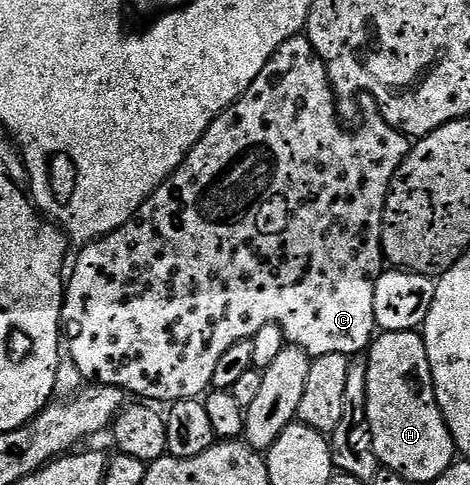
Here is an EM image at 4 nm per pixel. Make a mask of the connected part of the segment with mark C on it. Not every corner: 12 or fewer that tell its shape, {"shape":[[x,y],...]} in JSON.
{"shape":[[310,40],[64,287],[83,380],[169,405],[278,323],[376,335],[412,143]]}

